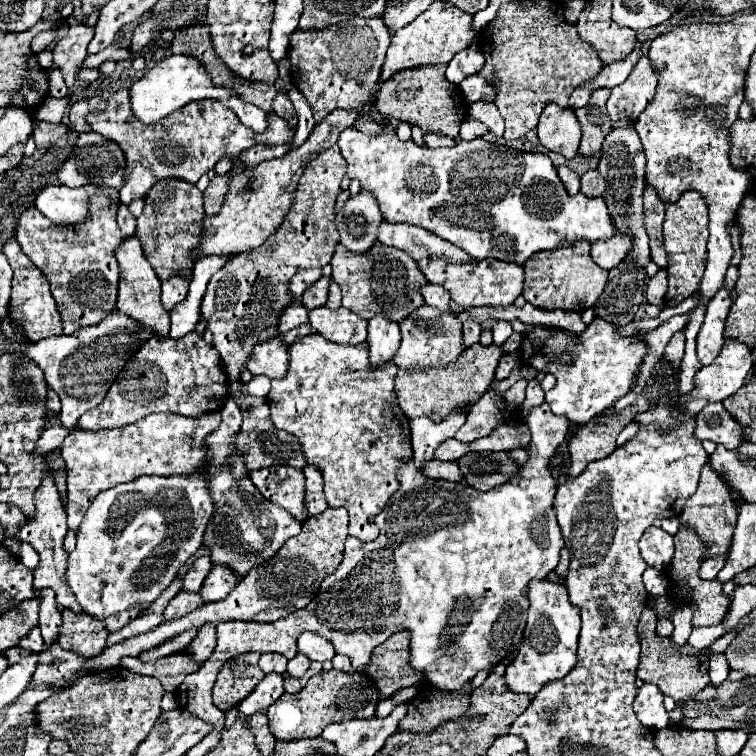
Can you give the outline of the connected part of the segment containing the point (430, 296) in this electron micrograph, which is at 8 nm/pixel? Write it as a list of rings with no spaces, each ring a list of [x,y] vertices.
[[[427,284],[421,288],[421,294],[425,298],[427,304],[435,306],[439,310],[447,310],[447,312],[453,312],[449,306],[450,295],[447,290],[443,290],[441,286],[435,286],[435,284]]]

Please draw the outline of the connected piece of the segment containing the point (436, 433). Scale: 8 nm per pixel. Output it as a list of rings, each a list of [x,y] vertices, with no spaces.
[[[453,412],[439,424],[431,424],[431,418],[421,416],[411,420],[411,440],[413,440],[413,462],[419,472],[423,472],[423,462],[433,460],[435,448],[447,438],[453,438],[455,432],[463,426],[467,412]]]

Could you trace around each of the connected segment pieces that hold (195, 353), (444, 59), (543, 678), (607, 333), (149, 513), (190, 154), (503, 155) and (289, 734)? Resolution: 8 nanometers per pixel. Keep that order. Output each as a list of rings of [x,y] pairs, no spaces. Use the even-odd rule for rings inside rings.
[[[189,332],[183,338],[167,338],[163,342],[153,336],[125,364],[115,384],[111,384],[105,400],[79,418],[77,428],[119,428],[133,424],[153,412],[173,412],[197,418],[205,412],[221,410],[227,402],[227,396],[229,378],[221,366],[219,352],[213,346],[207,346],[201,334]]]
[[[433,2],[423,14],[419,14],[413,22],[399,28],[391,36],[391,44],[383,62],[383,72],[379,76],[379,82],[389,80],[393,74],[405,68],[417,68],[423,64],[447,64],[453,54],[465,50],[475,40],[475,32],[471,26],[473,16],[459,10],[453,4],[447,2]]]
[[[533,580],[529,584],[529,618],[519,644],[519,652],[507,666],[505,682],[515,694],[535,696],[547,682],[561,680],[577,662],[577,638],[581,618],[579,610],[569,602],[567,588],[559,582]]]
[[[595,316],[581,334],[561,328],[533,326],[523,334],[519,356],[525,366],[539,372],[551,372],[557,378],[555,388],[545,394],[545,402],[553,414],[565,416],[571,424],[581,426],[611,408],[615,400],[631,390],[633,378],[647,354],[647,344],[637,338],[637,334],[623,336],[615,324]],[[563,354],[571,354],[571,362],[563,362]]]
[[[195,474],[191,478],[139,476],[131,482],[99,492],[77,530],[77,548],[69,554],[65,582],[81,608],[99,620],[131,608],[145,612],[173,582],[177,570],[201,548],[203,532],[211,514],[213,500],[209,494],[209,478],[205,474]]]
[[[119,90],[109,98],[107,110],[89,114],[87,122],[101,136],[117,142],[125,154],[125,178],[119,190],[121,204],[131,204],[135,198],[145,198],[153,184],[163,178],[183,178],[195,184],[223,156],[239,158],[243,150],[255,144],[255,132],[241,124],[235,112],[231,112],[219,100],[189,102],[181,110],[163,118],[159,124],[147,126],[135,120],[129,106],[129,92]]]
[[[467,118],[460,126],[459,137],[462,140],[455,148],[431,150],[427,146],[417,146],[411,140],[401,142],[395,136],[395,128],[385,122],[383,132],[377,136],[347,128],[341,132],[337,144],[343,158],[347,160],[349,178],[359,180],[361,190],[367,190],[375,196],[385,222],[407,222],[421,226],[435,236],[441,236],[463,248],[471,258],[477,260],[497,258],[503,262],[523,264],[533,254],[541,250],[555,250],[559,244],[575,244],[579,240],[593,244],[599,240],[609,240],[615,234],[603,198],[587,198],[583,194],[569,196],[551,160],[545,160],[543,180],[539,180],[539,154],[527,156],[515,148],[485,142],[483,136],[487,132],[485,124]]]
[[[321,672],[309,678],[307,686],[297,694],[283,694],[271,708],[267,710],[269,730],[275,740],[303,740],[317,738],[327,724],[343,722],[351,718],[373,718],[379,702],[379,692],[375,684],[363,674],[347,674],[347,672]]]

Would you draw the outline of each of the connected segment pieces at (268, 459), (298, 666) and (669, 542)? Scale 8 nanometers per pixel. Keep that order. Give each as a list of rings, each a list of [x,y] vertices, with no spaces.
[[[243,384],[233,394],[233,400],[241,402],[239,408],[243,412],[243,424],[241,424],[239,436],[235,436],[233,452],[243,452],[243,460],[247,460],[247,470],[259,470],[259,468],[275,466],[275,464],[287,464],[287,466],[293,466],[293,468],[303,468],[305,466],[305,458],[303,458],[301,444],[297,442],[297,438],[289,436],[283,430],[277,430],[271,424],[269,408],[267,408],[267,400],[265,398],[251,396],[247,392],[247,384]]]
[[[299,652],[295,658],[289,660],[289,664],[287,664],[287,674],[289,674],[289,676],[295,676],[295,678],[301,678],[301,676],[307,672],[309,664],[311,664],[311,660]]]
[[[651,526],[639,540],[641,556],[643,560],[657,568],[657,570],[667,570],[671,560],[673,560],[673,536],[667,534],[663,528]]]

